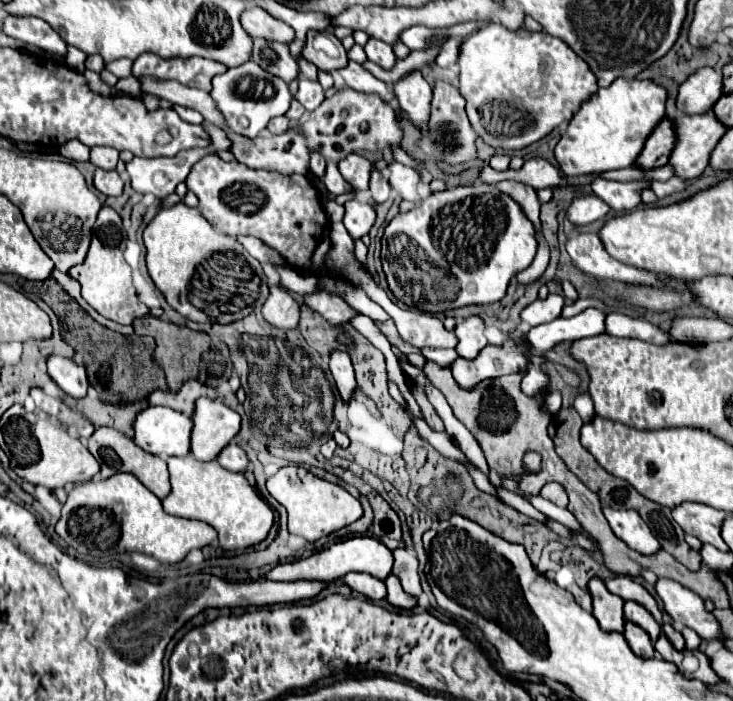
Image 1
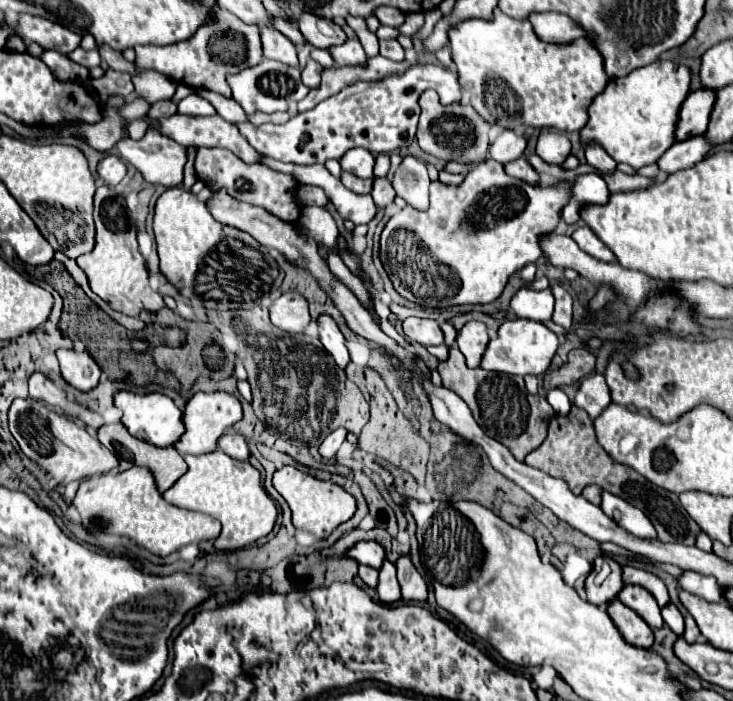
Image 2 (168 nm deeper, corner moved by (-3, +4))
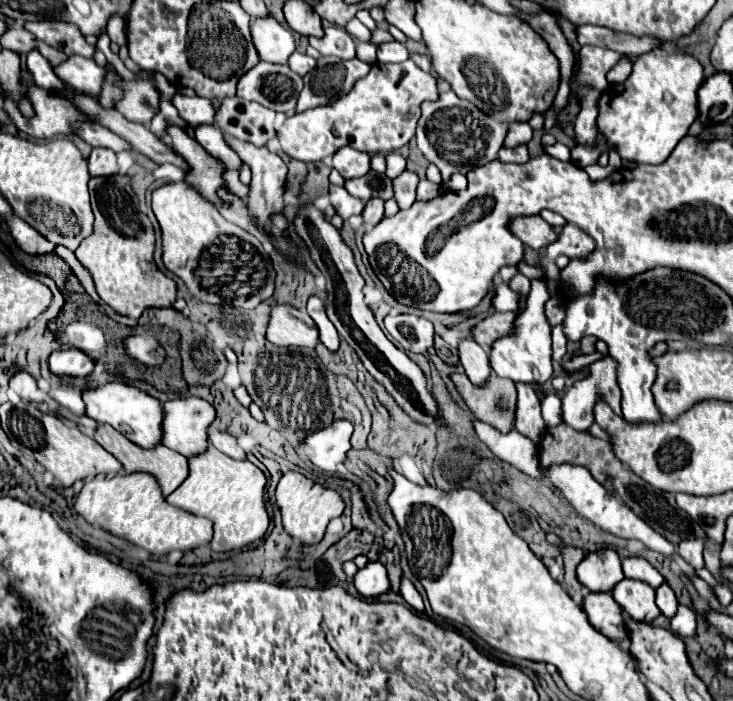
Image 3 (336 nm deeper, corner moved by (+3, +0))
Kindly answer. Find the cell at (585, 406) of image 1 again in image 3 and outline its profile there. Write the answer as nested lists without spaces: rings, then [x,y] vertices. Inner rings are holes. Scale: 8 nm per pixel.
[[[606,355],[590,365],[590,375],[574,383],[562,397],[562,423],[574,427],[576,431],[586,431],[592,419],[592,407],[598,395],[604,395],[604,401],[610,403],[616,415],[622,417],[620,409],[620,387],[616,381],[616,361]]]

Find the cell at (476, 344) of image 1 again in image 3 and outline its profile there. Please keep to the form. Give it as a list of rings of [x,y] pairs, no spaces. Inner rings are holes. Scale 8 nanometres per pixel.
[[[464,339],[460,343],[460,361],[464,365],[468,379],[476,385],[486,383],[488,377],[492,375],[488,353],[474,339]]]

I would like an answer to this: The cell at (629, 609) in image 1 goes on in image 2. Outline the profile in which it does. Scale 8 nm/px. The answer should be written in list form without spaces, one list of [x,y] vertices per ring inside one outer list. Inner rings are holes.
[[[626,585],[618,593],[618,601],[622,601],[632,611],[636,611],[652,629],[660,629],[664,625],[664,621],[660,617],[660,607],[656,605],[656,599],[644,587]]]

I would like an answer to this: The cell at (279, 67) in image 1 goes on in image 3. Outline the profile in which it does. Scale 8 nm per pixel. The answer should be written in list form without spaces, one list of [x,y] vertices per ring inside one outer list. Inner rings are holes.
[[[272,15],[268,17],[252,17],[250,21],[252,43],[262,61],[268,63],[286,63],[294,53],[294,33],[280,25]]]

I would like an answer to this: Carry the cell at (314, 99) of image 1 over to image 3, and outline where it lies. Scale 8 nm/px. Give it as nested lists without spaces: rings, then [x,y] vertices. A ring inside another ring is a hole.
[[[296,51],[296,53],[290,57],[288,65],[290,65],[290,69],[296,71],[298,75],[306,75],[306,73],[316,65],[316,59],[308,57],[306,53],[298,53],[298,51]]]

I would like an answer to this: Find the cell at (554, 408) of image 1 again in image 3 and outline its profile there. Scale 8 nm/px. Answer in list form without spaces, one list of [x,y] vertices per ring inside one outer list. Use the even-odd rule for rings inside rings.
[[[554,393],[544,395],[544,399],[542,399],[542,417],[544,417],[548,427],[562,423],[562,405],[560,405],[560,399]]]

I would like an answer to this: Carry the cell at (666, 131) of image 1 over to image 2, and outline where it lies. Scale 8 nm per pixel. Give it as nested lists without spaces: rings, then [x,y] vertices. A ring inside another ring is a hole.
[[[698,89],[686,97],[678,115],[678,131],[674,131],[676,141],[686,141],[706,131],[714,97],[716,91],[708,91],[708,89]]]

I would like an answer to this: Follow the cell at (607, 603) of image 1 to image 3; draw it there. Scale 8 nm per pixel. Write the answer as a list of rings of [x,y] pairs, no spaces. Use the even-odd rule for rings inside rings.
[[[614,549],[588,553],[578,565],[578,579],[590,591],[598,593],[612,591],[612,587],[624,579],[618,553]]]

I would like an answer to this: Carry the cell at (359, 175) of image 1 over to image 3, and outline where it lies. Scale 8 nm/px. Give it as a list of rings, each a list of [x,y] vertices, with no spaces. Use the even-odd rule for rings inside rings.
[[[342,147],[334,153],[334,169],[344,179],[362,177],[370,171],[370,155],[364,151],[356,151],[354,147]]]

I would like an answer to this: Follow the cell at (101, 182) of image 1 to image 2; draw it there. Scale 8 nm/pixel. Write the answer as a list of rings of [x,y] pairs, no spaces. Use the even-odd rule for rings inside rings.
[[[108,155],[98,163],[98,175],[106,185],[118,185],[126,177],[126,165],[118,157]]]

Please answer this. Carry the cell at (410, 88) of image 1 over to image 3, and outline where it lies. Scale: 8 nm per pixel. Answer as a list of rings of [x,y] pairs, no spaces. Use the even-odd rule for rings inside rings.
[[[446,91],[440,93],[440,101],[422,103],[422,117],[418,121],[416,141],[426,161],[434,163],[440,169],[442,183],[446,183],[454,173],[468,173],[470,169],[496,159],[506,133],[508,123],[500,123],[490,115],[484,115],[474,103],[456,97],[454,91]]]

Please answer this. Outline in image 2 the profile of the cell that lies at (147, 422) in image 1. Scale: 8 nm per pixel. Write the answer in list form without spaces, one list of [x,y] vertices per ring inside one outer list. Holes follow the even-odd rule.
[[[120,391],[120,393],[114,395],[114,403],[122,411],[122,423],[124,423],[124,427],[136,439],[142,437],[144,441],[148,441],[152,445],[172,447],[182,437],[182,431],[186,431],[184,423],[182,423],[182,411],[176,407],[176,403],[170,397],[166,397],[162,393],[136,395],[136,393]]]

